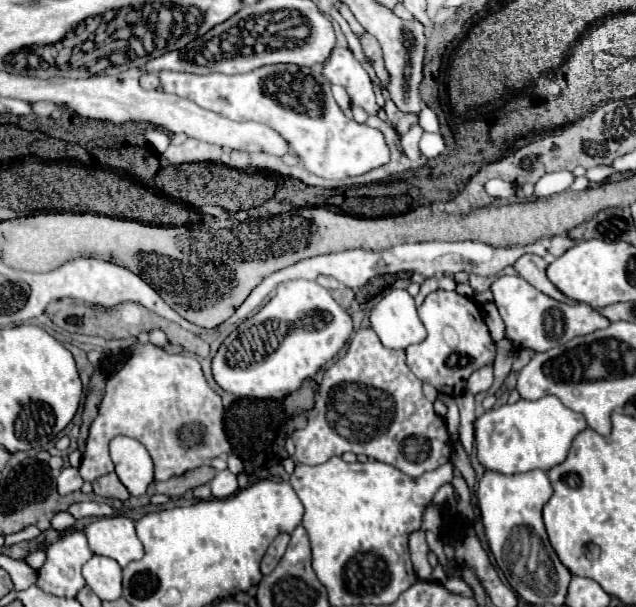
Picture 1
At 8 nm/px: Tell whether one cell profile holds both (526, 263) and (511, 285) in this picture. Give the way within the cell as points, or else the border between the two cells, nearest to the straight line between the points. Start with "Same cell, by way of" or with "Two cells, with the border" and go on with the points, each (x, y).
Two cells, with the border (514, 273), (524, 278), (531, 286), (540, 290), (543, 294), (547, 294), (547, 296), (559, 302), (570, 305), (577, 305), (578, 303)

